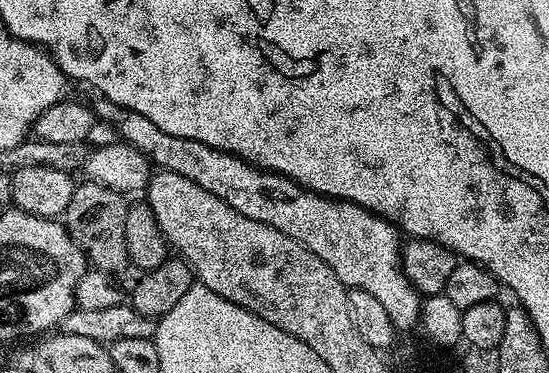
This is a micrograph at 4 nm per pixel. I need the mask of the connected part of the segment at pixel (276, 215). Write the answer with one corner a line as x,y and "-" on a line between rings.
104,98
98,101
95,104
96,119
113,124
114,130
121,135
118,137
139,149
158,169
191,178
195,186
203,186
203,190
215,194
215,198
227,202
227,206
239,210
239,214
275,226
275,230
295,238
311,250
311,254
323,258
323,262
327,262
345,283
346,289
358,288
371,294
387,310
397,330
418,327
422,297
401,268
403,236
396,224
358,204
310,192
294,180
256,168
230,152
220,152
203,142
167,134
167,130
159,130
159,126
143,114
121,108
115,102

